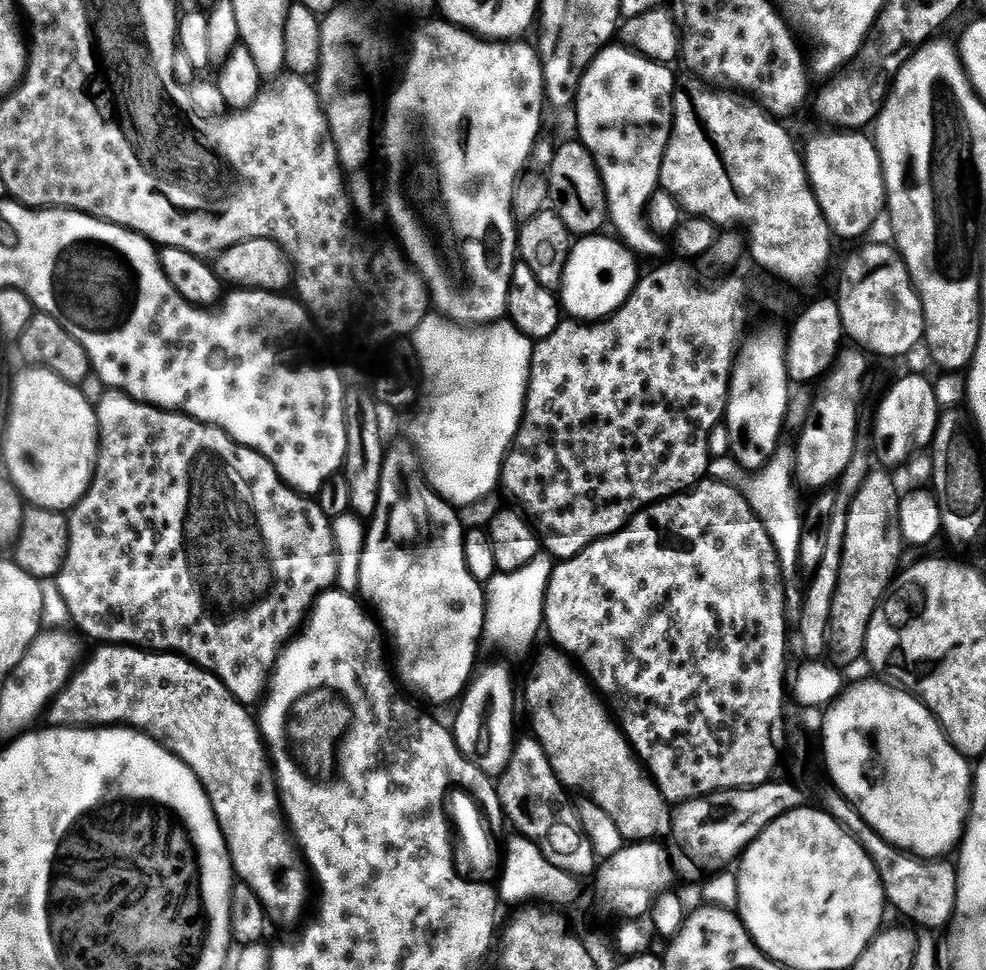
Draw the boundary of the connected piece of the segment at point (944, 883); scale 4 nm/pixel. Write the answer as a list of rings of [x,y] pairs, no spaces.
[[[835,790],[830,794],[824,804],[825,811],[839,821],[863,846],[863,850],[867,852],[869,860],[878,872],[887,903],[908,918],[909,923],[920,925],[917,927],[921,929],[933,932],[942,927],[945,929],[951,923],[956,909],[957,867],[953,863],[952,865],[946,863],[946,860],[942,858],[921,860],[919,857],[912,856],[911,853],[905,853],[893,847],[869,827],[856,808],[843,795]]]

